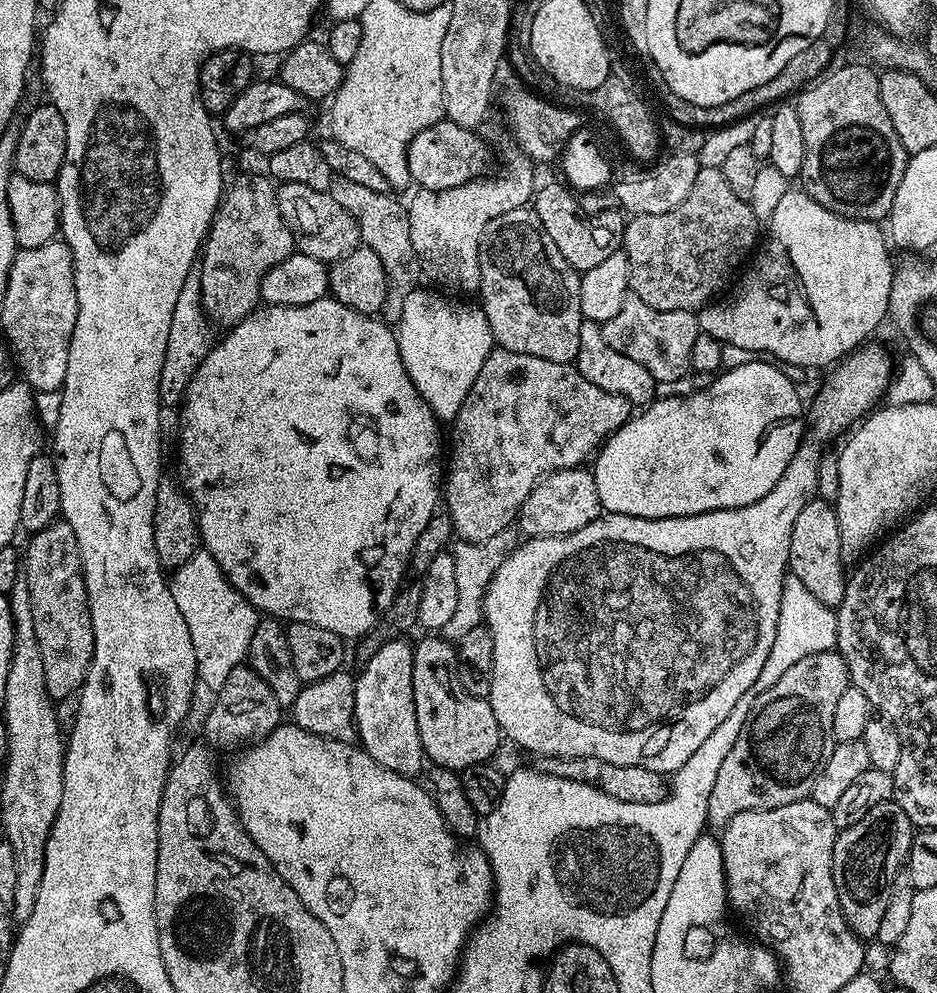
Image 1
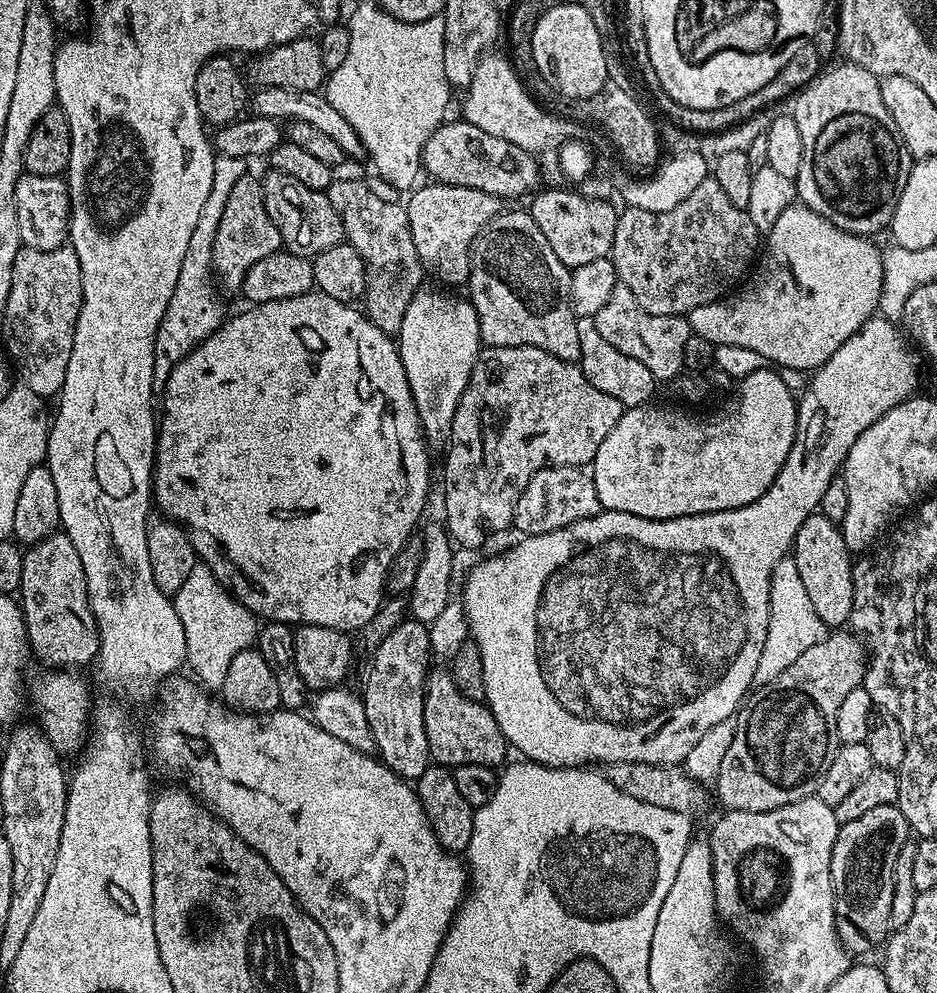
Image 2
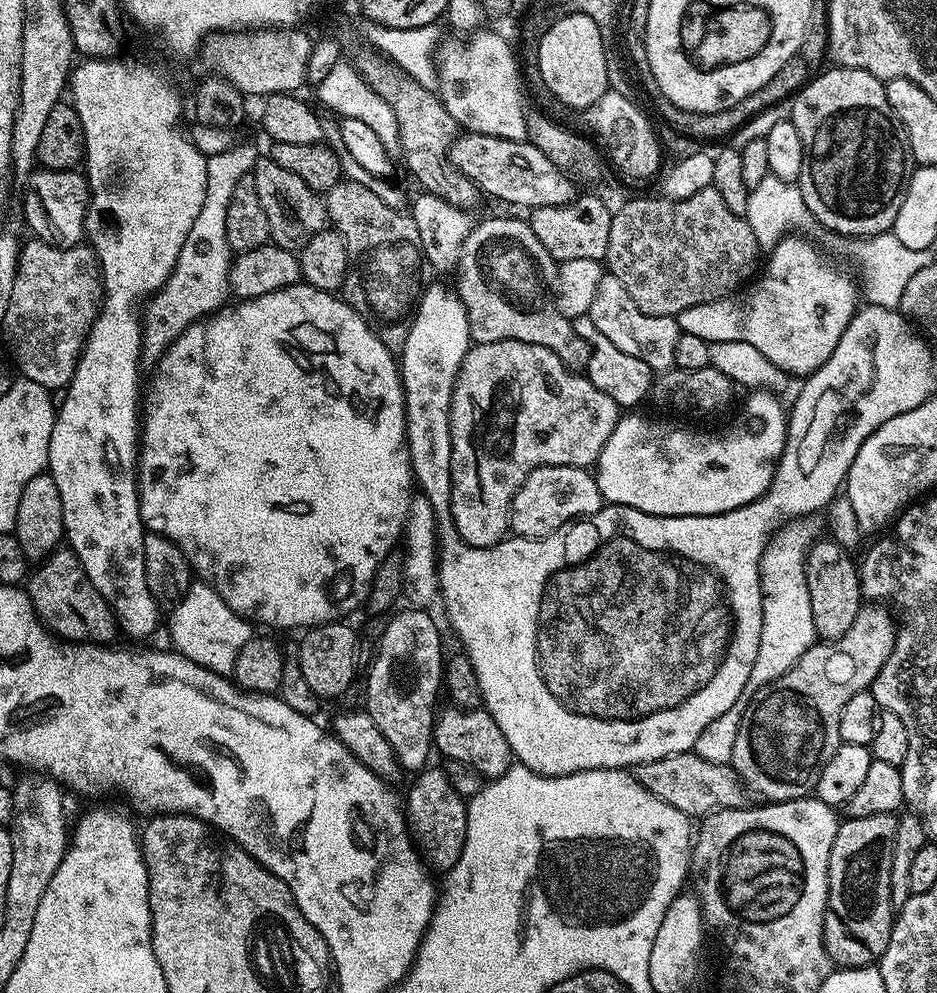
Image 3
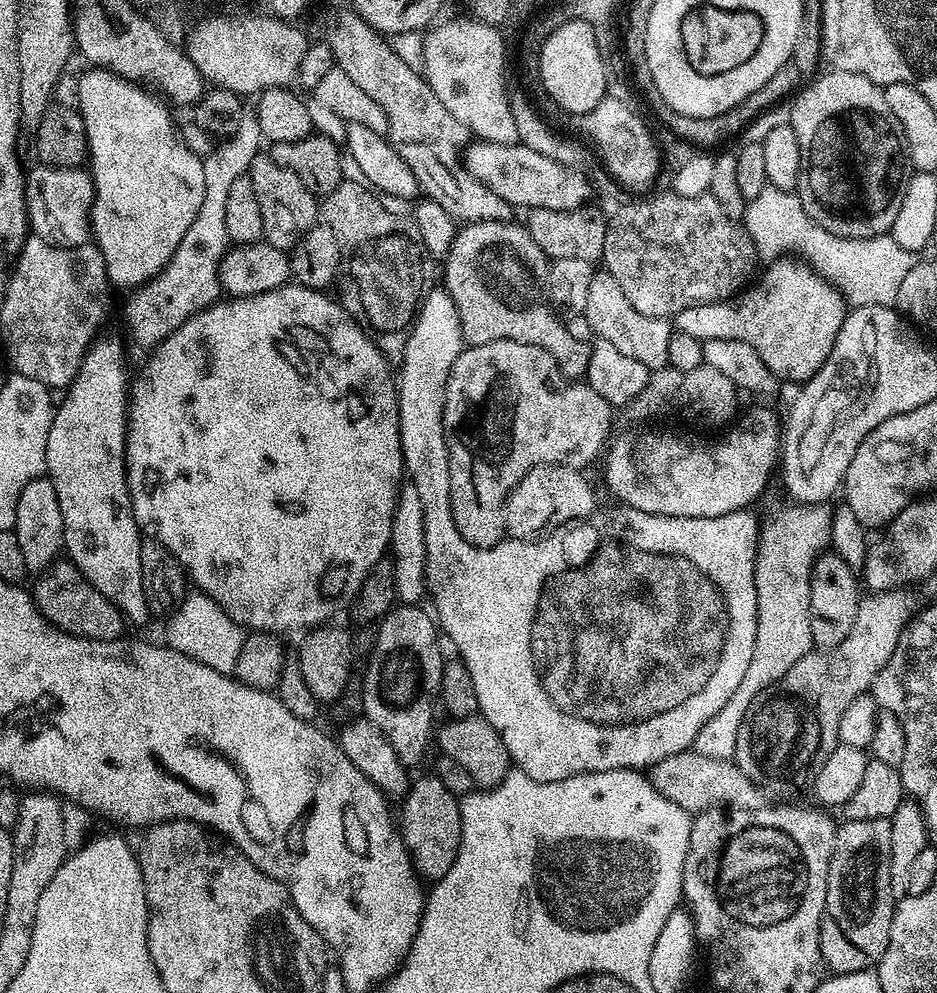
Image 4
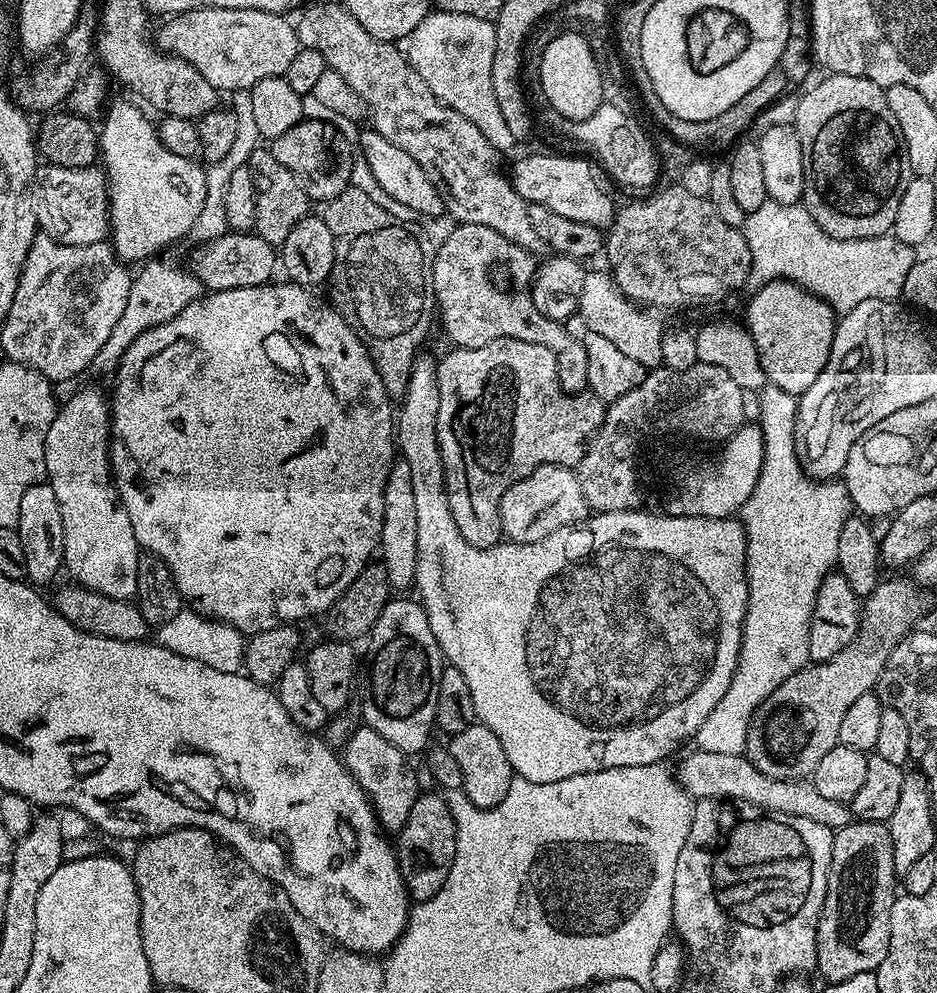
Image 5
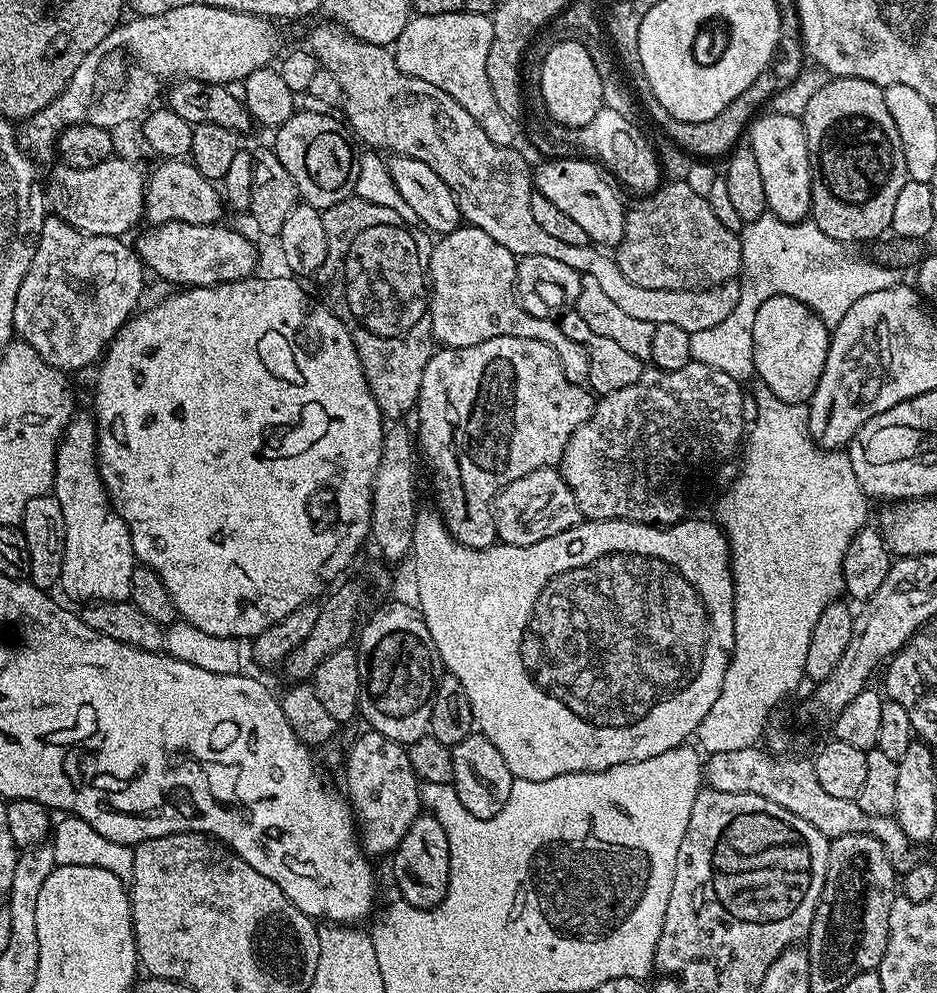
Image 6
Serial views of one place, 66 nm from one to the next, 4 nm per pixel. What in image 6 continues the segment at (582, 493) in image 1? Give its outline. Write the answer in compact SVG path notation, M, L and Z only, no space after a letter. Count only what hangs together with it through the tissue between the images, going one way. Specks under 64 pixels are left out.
M555 467L534 470L510 482L492 499L492 517L497 541L510 546L534 546L542 538L554 538L554 534L562 534L582 520L570 486Z

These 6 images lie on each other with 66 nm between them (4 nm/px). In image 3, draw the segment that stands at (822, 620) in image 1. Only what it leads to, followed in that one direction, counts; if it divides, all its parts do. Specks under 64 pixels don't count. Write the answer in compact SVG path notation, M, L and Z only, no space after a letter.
M788 523L781 527L768 542L762 554L760 563L760 589L762 590L762 642L758 646L758 658L754 662L754 670L750 670L750 678L744 687L745 693L757 692L762 686L782 678L802 654L806 654L809 646L817 643L818 637L814 630L814 614L810 614L810 590L806 590L806 570L804 569L804 554L808 550L809 537L804 537L796 529L795 523Z

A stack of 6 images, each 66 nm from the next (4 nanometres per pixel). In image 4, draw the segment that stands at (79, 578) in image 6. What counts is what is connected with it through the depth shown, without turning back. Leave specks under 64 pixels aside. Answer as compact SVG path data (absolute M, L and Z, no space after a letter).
M116 336L97 339L84 360L80 372L63 393L64 401L52 413L50 434L46 438L47 479L52 481L62 506L64 547L67 559L76 565L98 591L124 613L129 625L140 624L150 615L146 602L142 574L140 542L142 533L132 513L132 499L128 493L128 471L124 465L124 442L128 439L128 402L130 399L130 372L124 369L124 348Z

